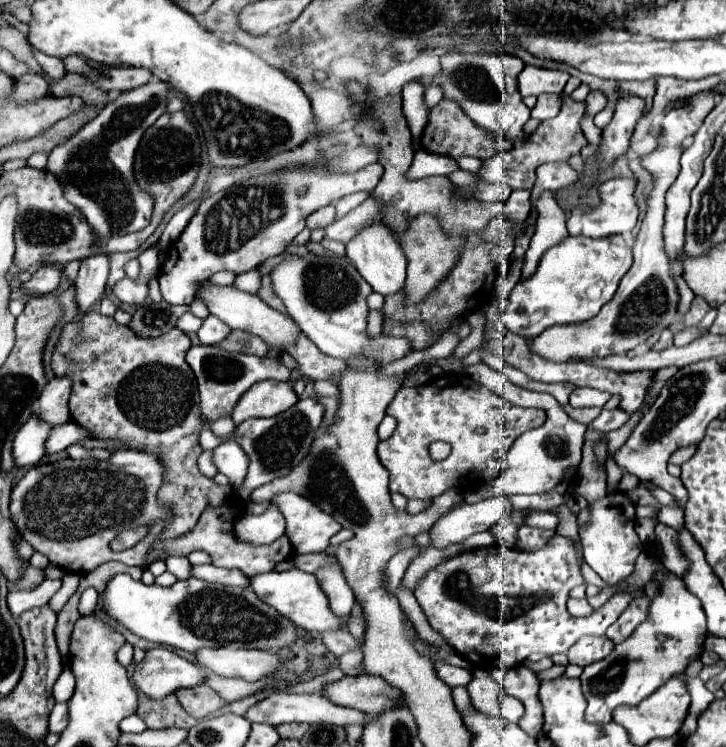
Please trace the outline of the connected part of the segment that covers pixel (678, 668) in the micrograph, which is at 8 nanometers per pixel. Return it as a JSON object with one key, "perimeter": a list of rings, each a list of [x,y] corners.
{"perimeter":[[[666,568],[654,572],[652,580],[658,584],[658,592],[650,598],[648,618],[600,662],[584,668],[580,682],[588,700],[586,718],[592,724],[604,724],[612,718],[612,710],[618,704],[638,704],[664,686],[672,676],[684,672],[692,660],[698,660],[704,650],[706,626],[700,600],[688,592],[684,580],[676,584],[676,576]]]}

